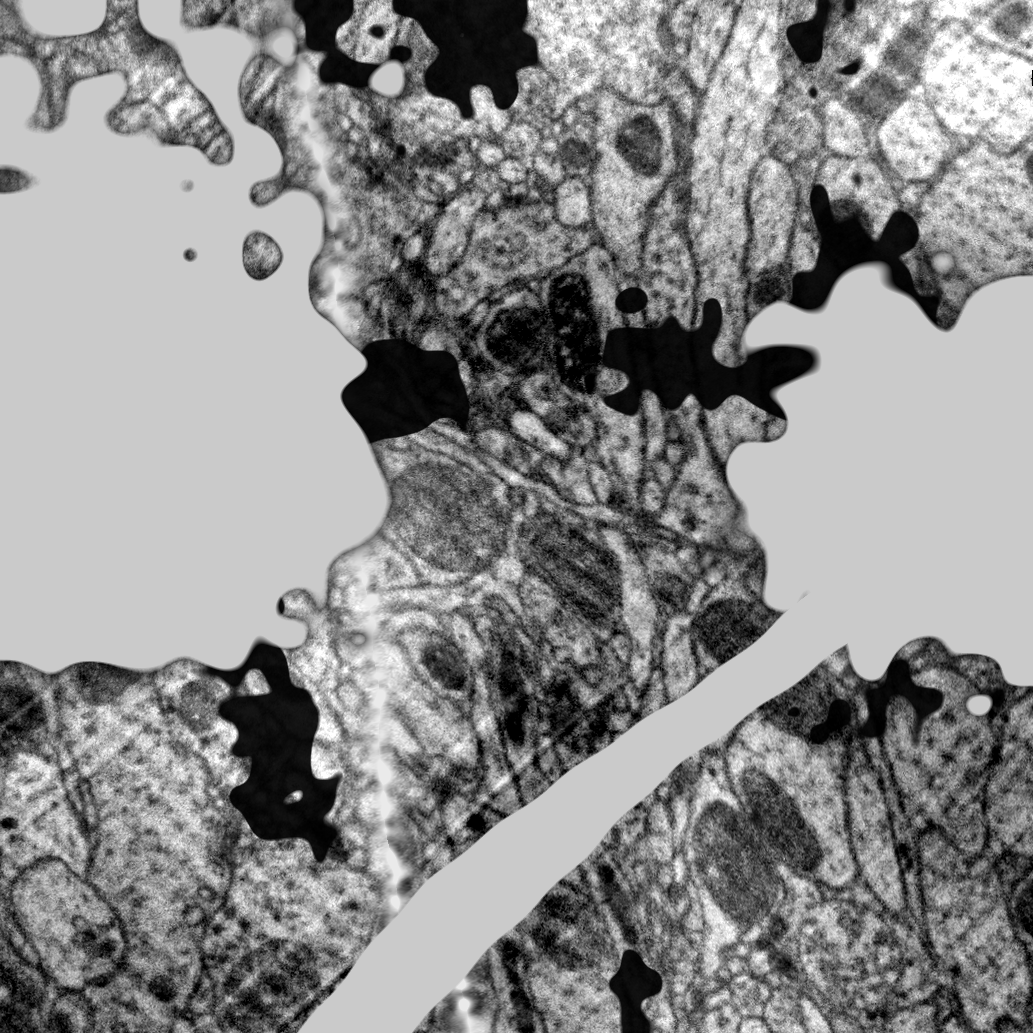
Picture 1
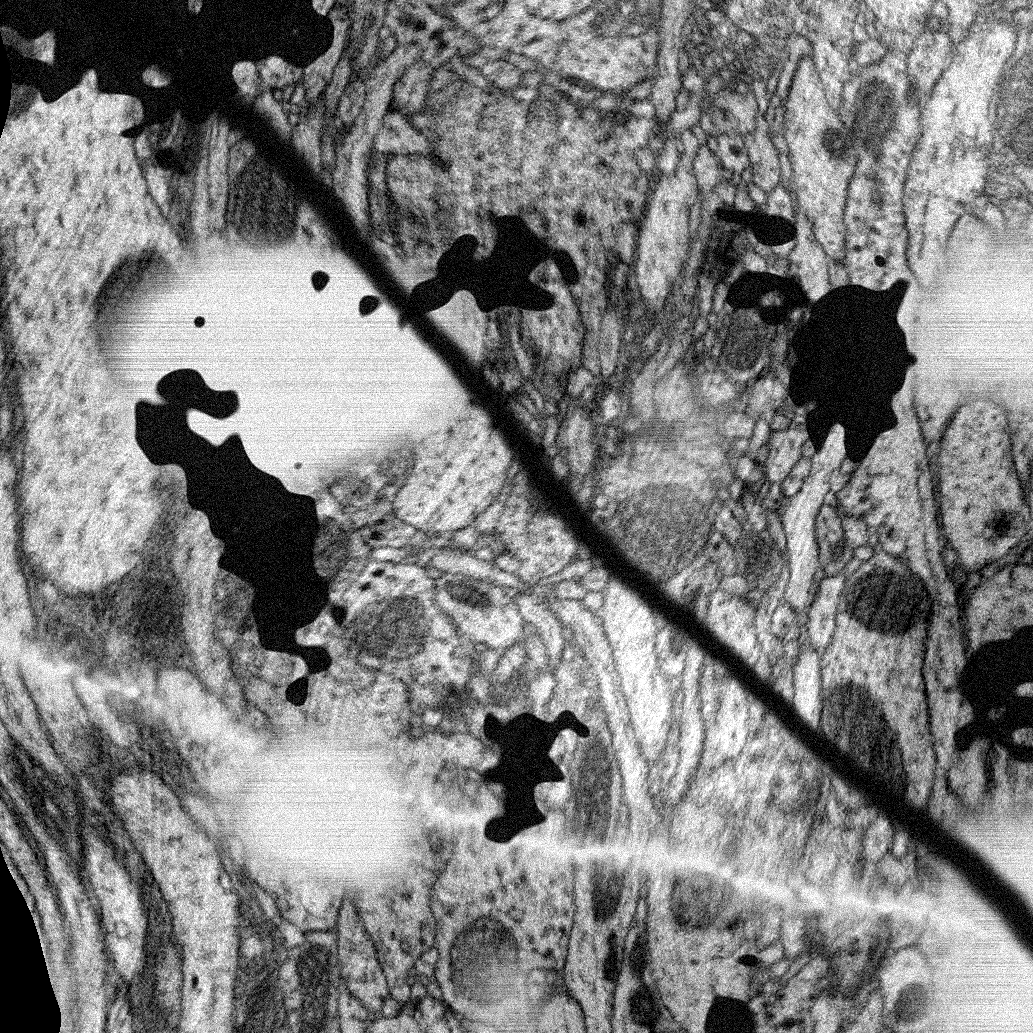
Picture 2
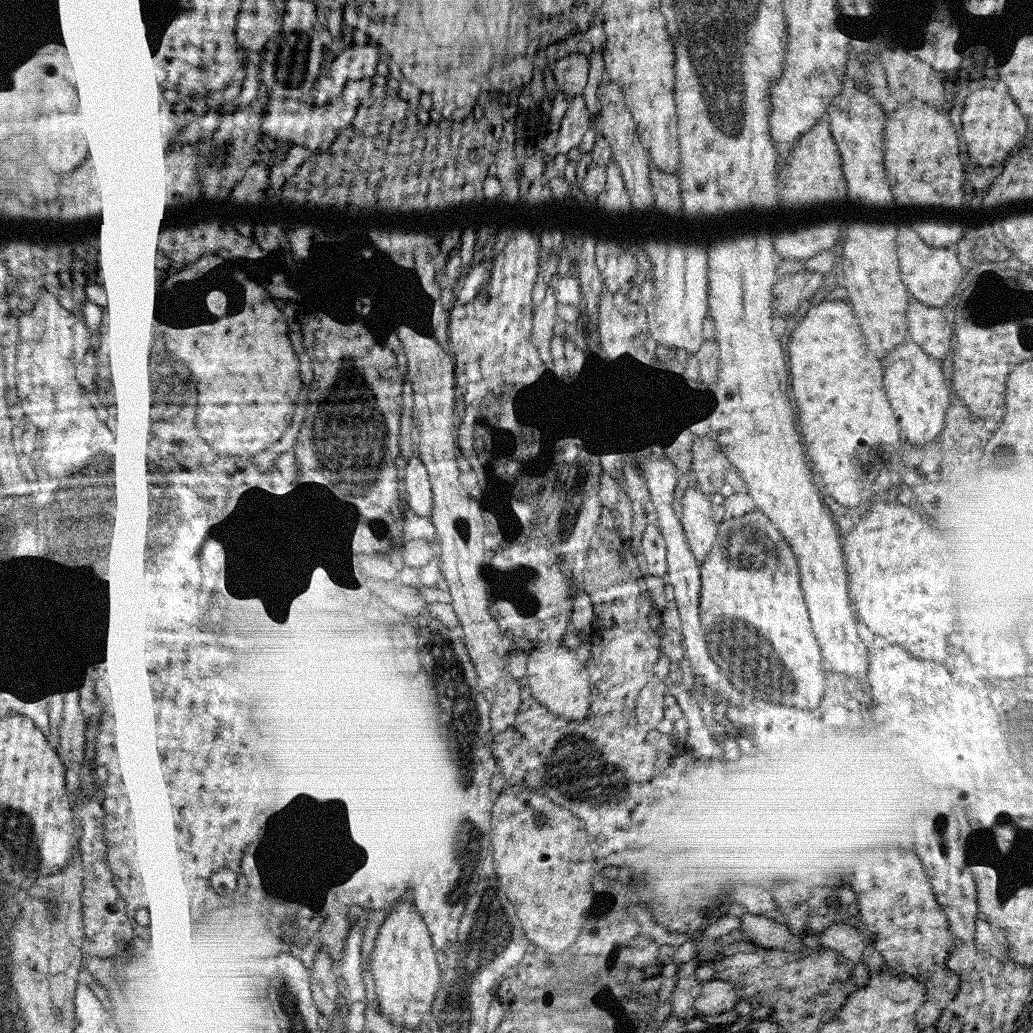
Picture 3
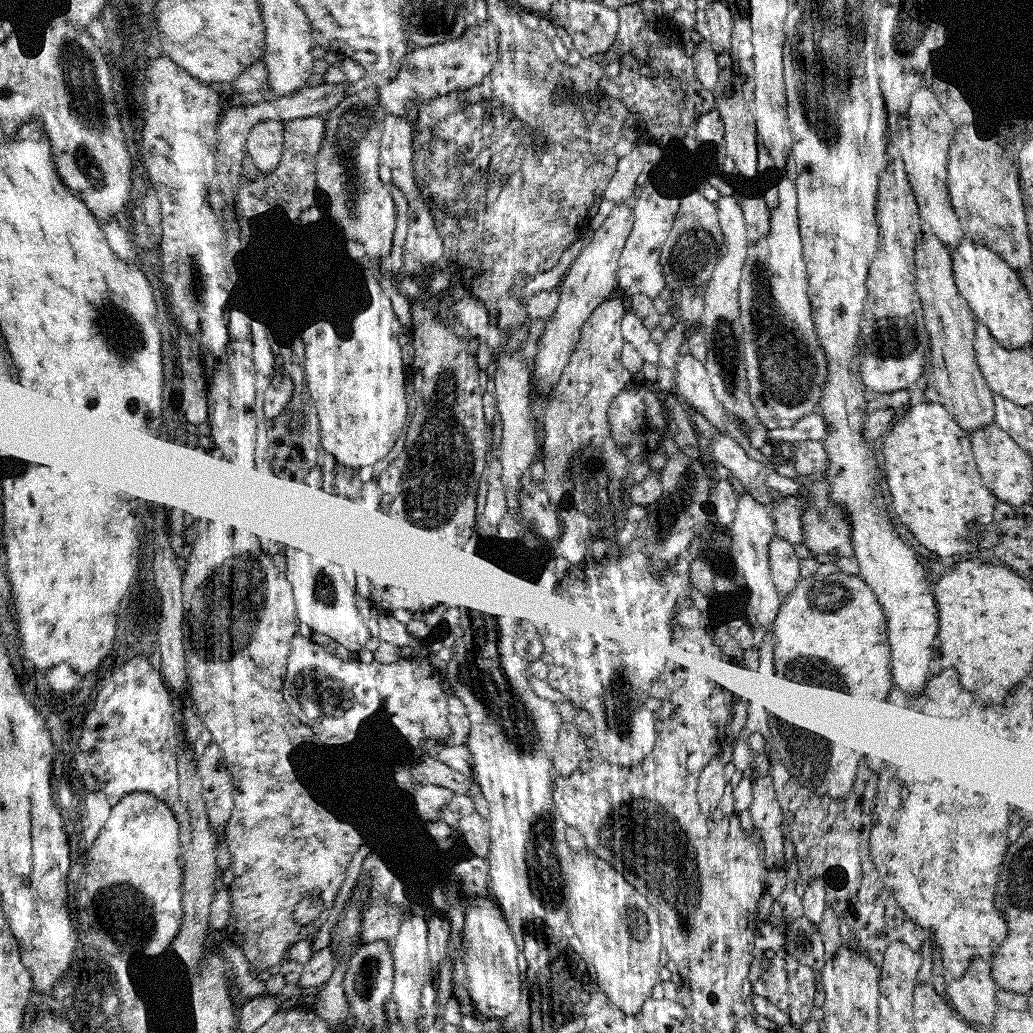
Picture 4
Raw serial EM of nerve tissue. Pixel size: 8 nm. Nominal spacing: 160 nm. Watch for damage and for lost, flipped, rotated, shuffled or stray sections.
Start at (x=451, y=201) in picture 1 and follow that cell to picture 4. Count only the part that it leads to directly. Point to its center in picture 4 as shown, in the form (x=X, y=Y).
(x=589, y=282)

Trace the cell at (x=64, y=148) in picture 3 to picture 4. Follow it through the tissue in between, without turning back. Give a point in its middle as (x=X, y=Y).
(x=288, y=35)

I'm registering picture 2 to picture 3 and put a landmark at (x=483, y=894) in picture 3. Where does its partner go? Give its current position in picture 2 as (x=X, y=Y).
(x=630, y=973)

